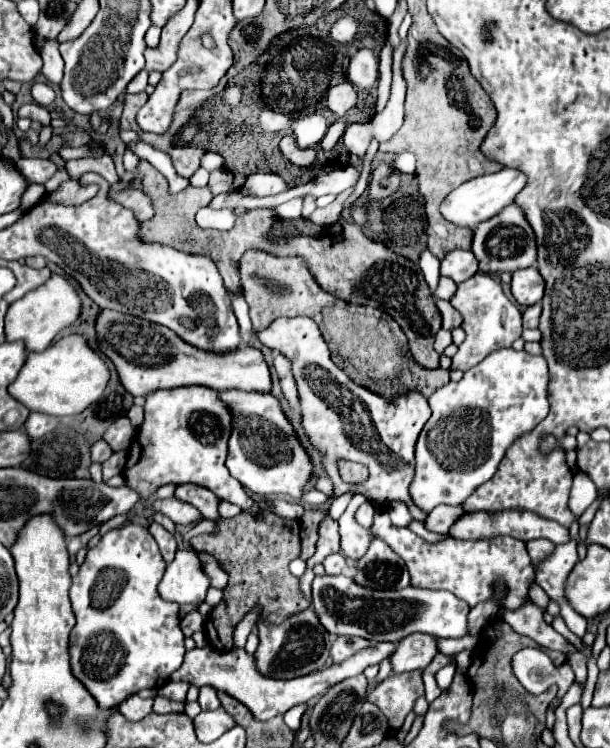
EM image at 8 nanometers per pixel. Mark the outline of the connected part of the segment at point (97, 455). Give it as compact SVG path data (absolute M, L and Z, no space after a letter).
M101 439L101 441L97 441L93 447L91 447L91 461L93 463L103 463L105 459L109 459L111 457L111 447Z

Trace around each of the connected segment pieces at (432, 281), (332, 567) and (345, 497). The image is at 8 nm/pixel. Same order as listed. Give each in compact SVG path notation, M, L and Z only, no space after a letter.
M423 251L423 255L419 257L419 267L421 267L423 277L433 293L439 283L439 259L435 259L435 255L431 251Z
M333 553L333 555L329 555L323 561L323 567L325 567L327 575L339 575L339 573L343 573L345 565L347 565L347 561L345 561L345 557L341 553Z
M344 493L337 497L330 506L329 516L334 520L338 520L344 513L353 496L354 493Z

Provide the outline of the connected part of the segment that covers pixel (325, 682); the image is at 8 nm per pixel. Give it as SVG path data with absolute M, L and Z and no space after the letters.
M373 643L371 647L355 653L353 657L349 657L347 661L343 661L339 665L331 665L331 667L319 669L311 675L303 675L303 677L295 677L295 679L275 681L273 677L263 677L259 673L259 669L255 669L255 655L247 653L245 649L233 649L227 653L219 653L217 649L207 645L203 649L195 647L195 649L187 651L183 665L179 667L179 671L175 671L171 675L171 681L187 681L195 687L209 685L209 687L221 689L221 691L229 693L231 697L235 697L237 701L241 701L257 721L269 721L271 717L283 715L287 709L295 707L297 703L323 695L331 685L335 685L347 677L363 673L365 667L381 663L385 657L389 657L395 651L395 647L397 647L395 643Z

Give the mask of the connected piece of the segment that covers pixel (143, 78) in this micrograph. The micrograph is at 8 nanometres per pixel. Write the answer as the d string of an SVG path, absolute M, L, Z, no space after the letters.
M143 69L143 71L139 71L133 79L131 79L131 83L127 85L127 93L141 93L141 91L145 91L145 87L147 87L147 77L149 77L149 73Z

